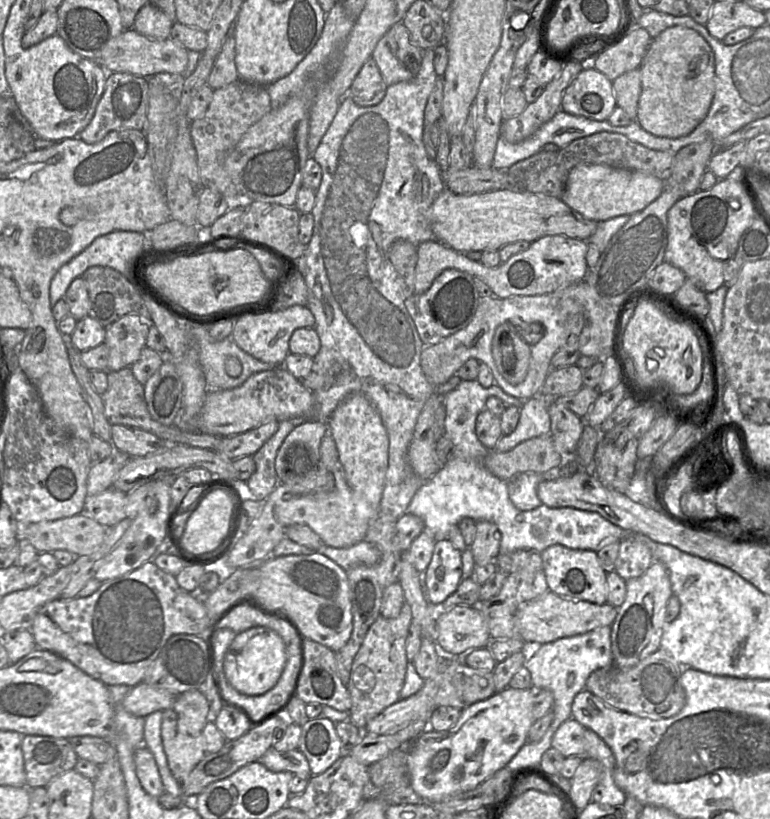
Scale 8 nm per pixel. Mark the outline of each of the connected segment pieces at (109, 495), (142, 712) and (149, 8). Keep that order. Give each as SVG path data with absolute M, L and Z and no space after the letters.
M109 488L99 494L87 496L84 511L105 527L111 527L125 518L127 493Z
M145 682L131 688L124 697L122 705L129 713L146 717L158 710L168 709L180 694L153 687Z
M148 3L137 13L131 29L151 39L165 40L170 38L173 23L165 12Z

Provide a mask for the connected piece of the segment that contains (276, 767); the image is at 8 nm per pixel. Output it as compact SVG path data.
M271 748L258 761L272 772L290 772L302 778L312 776L306 757L298 749L278 752Z

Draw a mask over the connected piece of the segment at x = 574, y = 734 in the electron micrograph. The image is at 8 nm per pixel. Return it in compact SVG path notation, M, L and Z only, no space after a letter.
M573 718L565 721L556 731L552 739L552 747L565 758L569 756L585 756L586 728Z

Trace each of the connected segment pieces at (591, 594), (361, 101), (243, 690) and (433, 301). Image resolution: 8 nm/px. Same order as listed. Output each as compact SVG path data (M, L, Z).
M554 544L543 550L540 555L548 590L567 599L599 605L607 602L607 573L601 566L596 551L570 549Z
M370 57L354 78L349 94L353 101L362 107L374 106L382 101L387 85L376 61Z
M255 626L238 633L224 658L224 682L229 689L248 696L262 695L278 682L285 666L285 648L282 638L274 630Z
M453 268L442 271L423 294L413 294L404 300L424 345L434 345L466 327L472 320L480 300L474 276Z

